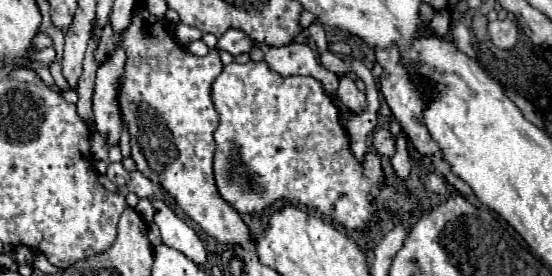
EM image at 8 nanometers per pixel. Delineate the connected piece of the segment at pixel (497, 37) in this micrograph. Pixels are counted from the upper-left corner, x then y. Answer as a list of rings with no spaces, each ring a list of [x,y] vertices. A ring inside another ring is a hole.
[[[504,18],[504,20],[494,20],[488,24],[488,34],[492,38],[492,42],[498,46],[498,48],[512,48],[516,44],[516,38],[518,38],[518,28],[516,28],[516,22],[510,20],[510,18]]]

